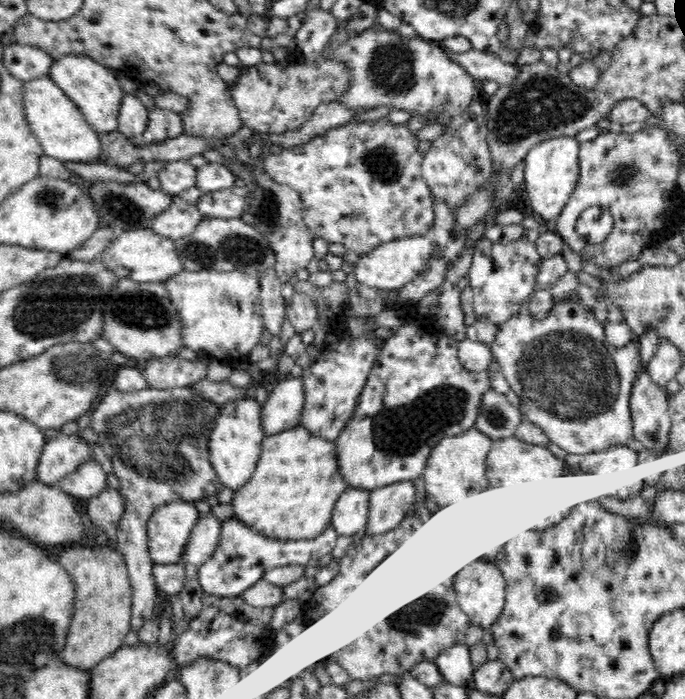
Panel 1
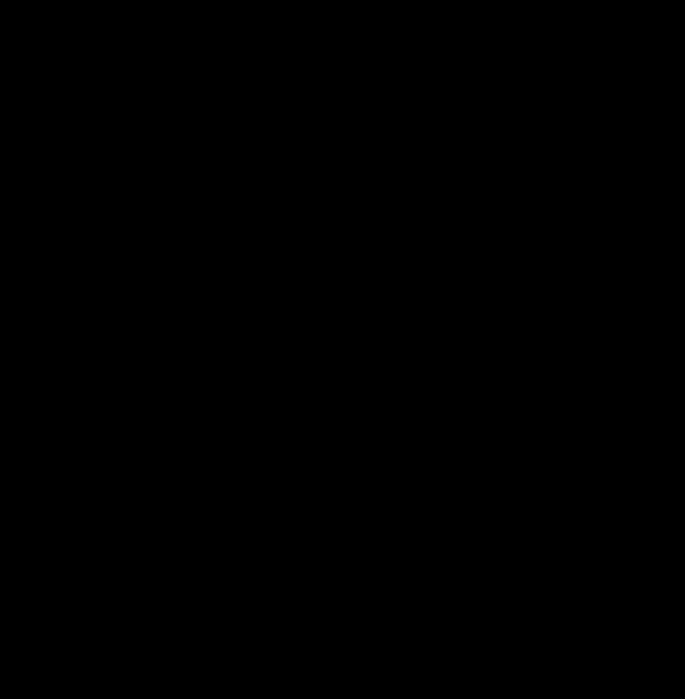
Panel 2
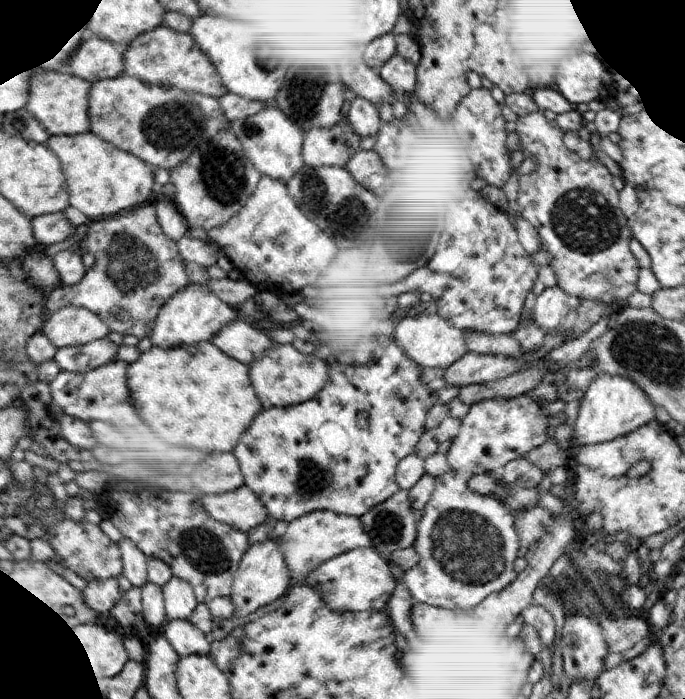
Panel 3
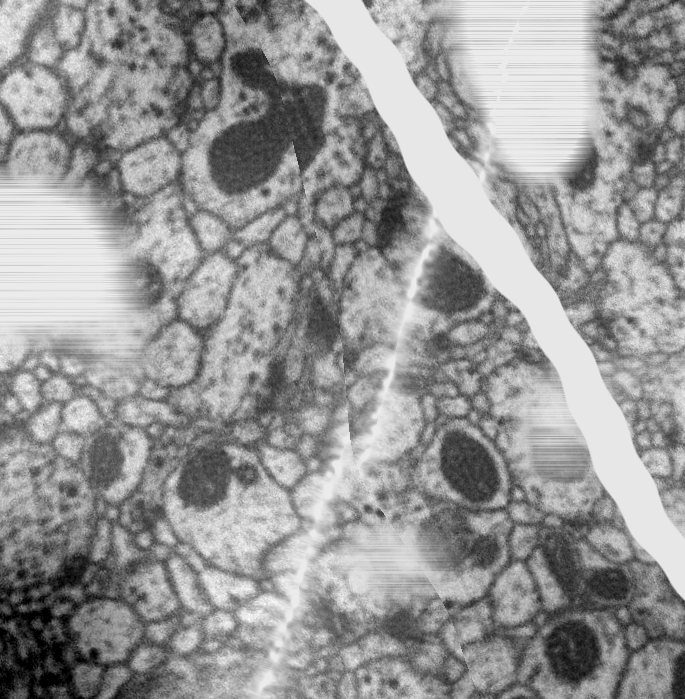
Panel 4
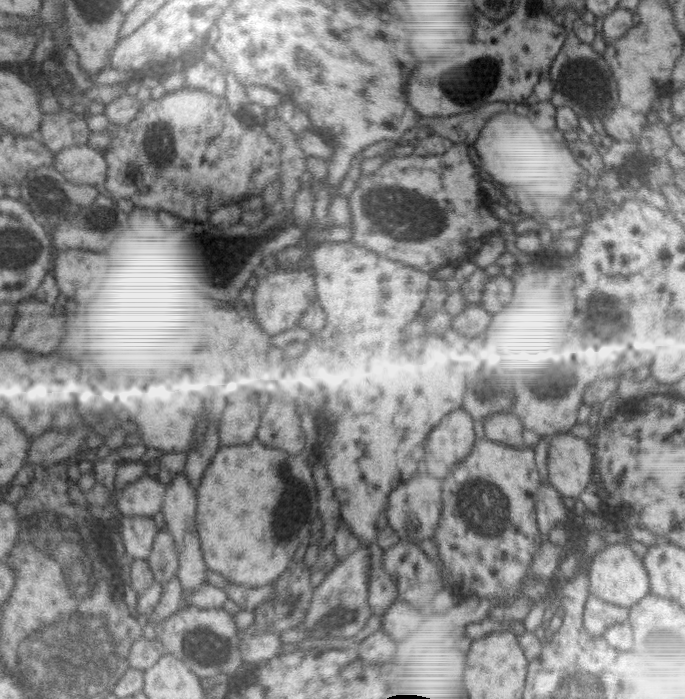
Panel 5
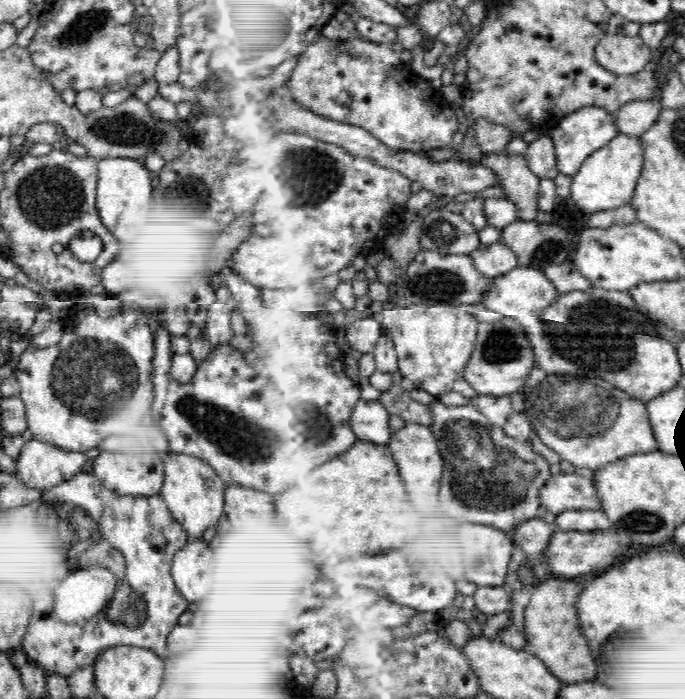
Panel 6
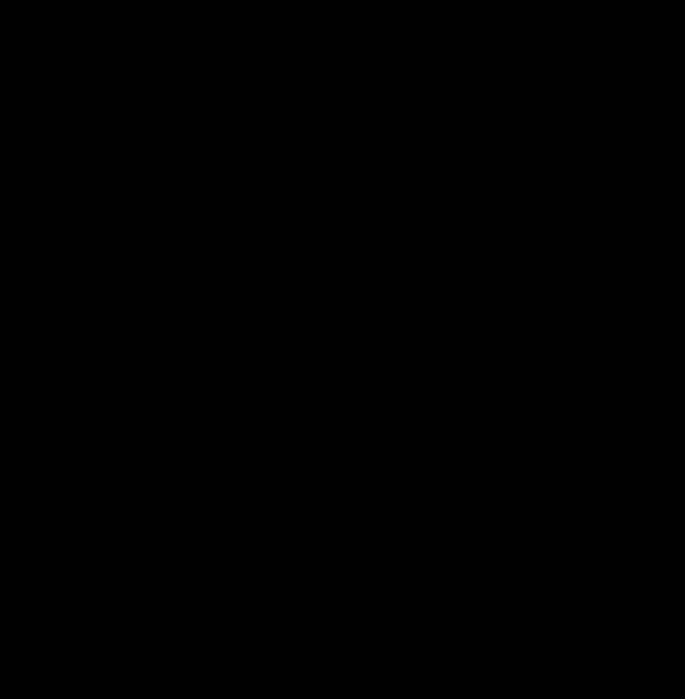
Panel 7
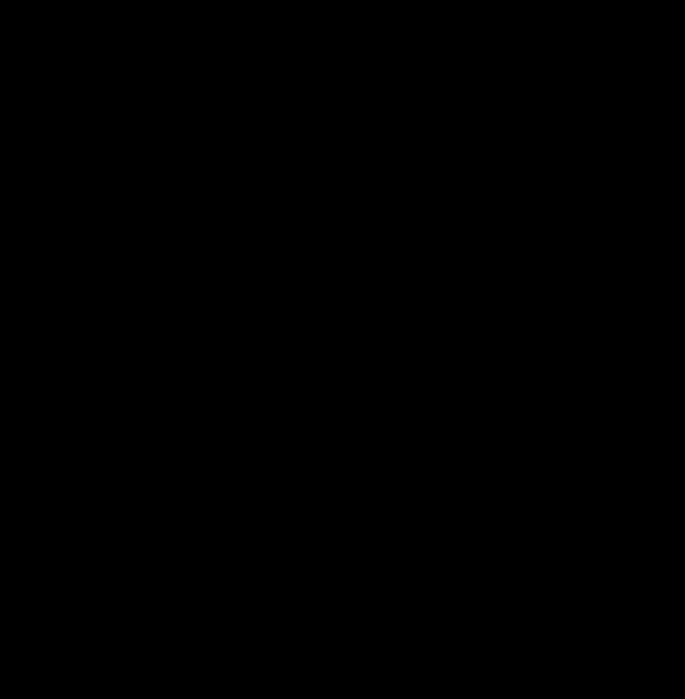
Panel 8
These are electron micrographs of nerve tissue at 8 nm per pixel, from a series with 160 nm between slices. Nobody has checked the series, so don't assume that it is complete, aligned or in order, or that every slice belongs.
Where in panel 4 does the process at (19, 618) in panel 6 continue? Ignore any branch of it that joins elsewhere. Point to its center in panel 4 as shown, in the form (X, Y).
(35, 161)

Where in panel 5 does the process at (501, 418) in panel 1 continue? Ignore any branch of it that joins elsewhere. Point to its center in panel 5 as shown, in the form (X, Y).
(489, 385)

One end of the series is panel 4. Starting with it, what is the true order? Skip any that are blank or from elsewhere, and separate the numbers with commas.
4, 5, 3, 1, 6

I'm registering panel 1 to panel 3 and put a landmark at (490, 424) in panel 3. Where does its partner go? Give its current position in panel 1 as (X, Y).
(484, 268)

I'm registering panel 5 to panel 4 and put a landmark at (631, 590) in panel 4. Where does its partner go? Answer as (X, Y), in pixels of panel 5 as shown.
(22, 169)

